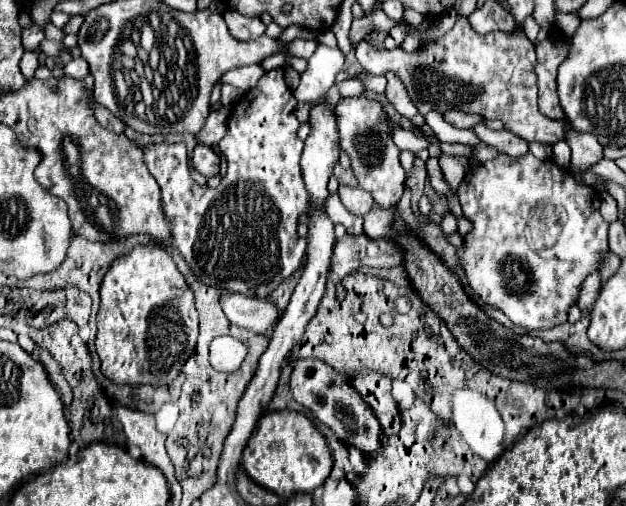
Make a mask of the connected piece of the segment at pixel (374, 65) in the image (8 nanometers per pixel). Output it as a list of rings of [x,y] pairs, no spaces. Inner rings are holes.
[[[457,17],[455,27],[441,41],[417,53],[407,53],[403,47],[379,51],[369,41],[361,41],[357,45],[357,61],[371,75],[393,71],[421,115],[429,111],[439,111],[443,115],[447,109],[463,109],[465,113],[503,121],[509,131],[529,143],[539,141],[555,145],[557,141],[565,141],[567,125],[547,119],[537,109],[537,75],[533,71],[535,49],[523,29],[479,35],[471,29],[467,17]]]

